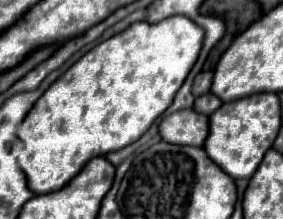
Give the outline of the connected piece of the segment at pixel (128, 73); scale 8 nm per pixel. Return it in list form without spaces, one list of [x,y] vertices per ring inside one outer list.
[[[171,16],[157,24],[135,22],[127,30],[101,42],[79,62],[75,62],[57,82],[49,86],[49,90],[31,108],[19,128],[19,138],[25,146],[17,162],[19,168],[25,172],[29,188],[35,194],[61,190],[91,158],[105,156],[109,152],[129,146],[131,142],[137,142],[151,128],[151,124],[171,106],[177,90],[181,88],[199,58],[203,40],[205,30],[187,16]]]

